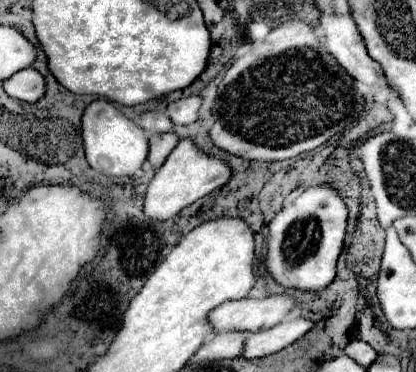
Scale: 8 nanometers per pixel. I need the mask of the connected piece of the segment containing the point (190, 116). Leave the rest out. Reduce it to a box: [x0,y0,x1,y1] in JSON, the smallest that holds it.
[167,95,203,125]

